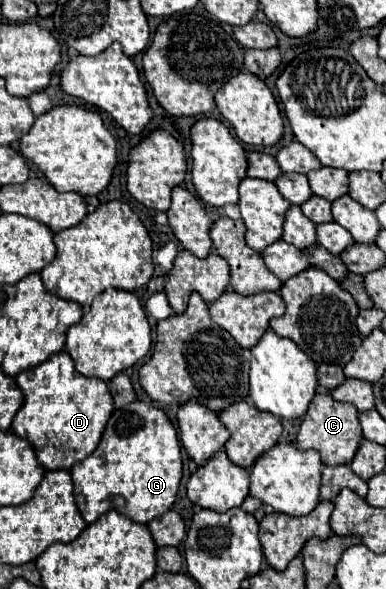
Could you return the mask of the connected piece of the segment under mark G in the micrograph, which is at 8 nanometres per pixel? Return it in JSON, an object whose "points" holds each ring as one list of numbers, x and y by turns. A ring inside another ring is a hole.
{"points":[[135,401,131,405,115,409,105,427,101,443,87,459,83,459,75,467,71,467,71,475,73,475,73,483,75,483,75,489,73,489,75,501,87,523,93,523,97,517,101,517,103,513,113,511,113,509,117,513,133,519,135,523,149,523,157,515,163,515,165,511,171,509,171,505,175,503,177,491,179,491,179,483,183,477,183,465,181,465,181,447,179,447,177,431,173,427,171,419,165,415,165,411,157,409,151,403],[115,497,123,497,125,505,117,507,113,503]]}

